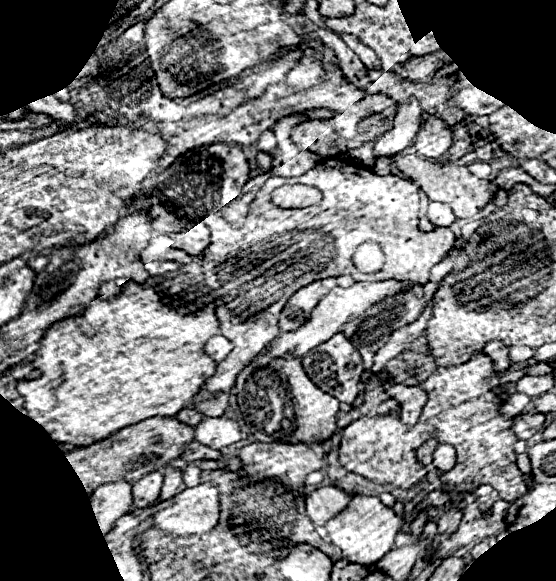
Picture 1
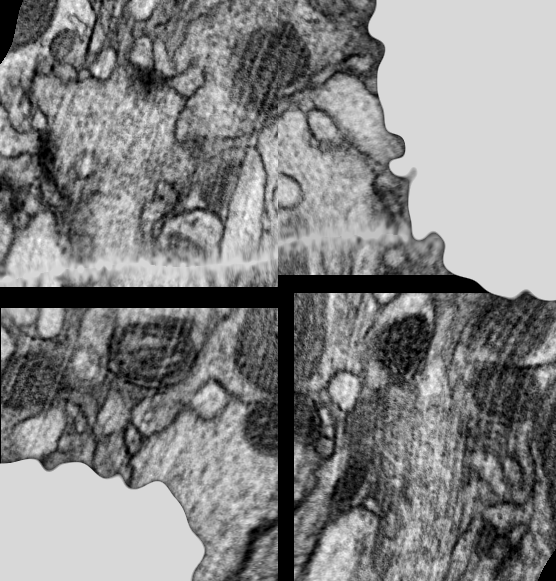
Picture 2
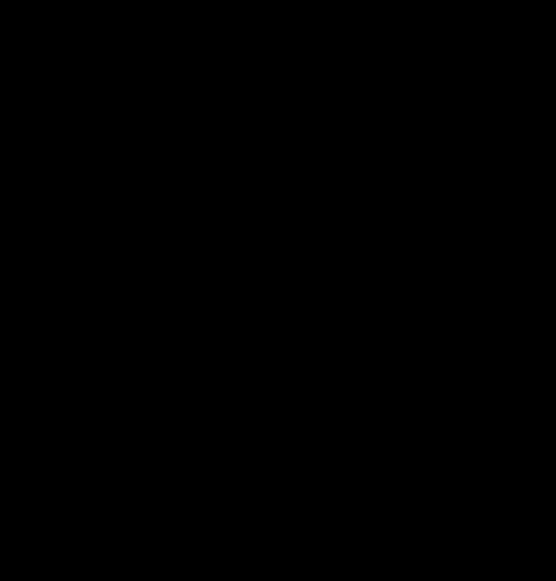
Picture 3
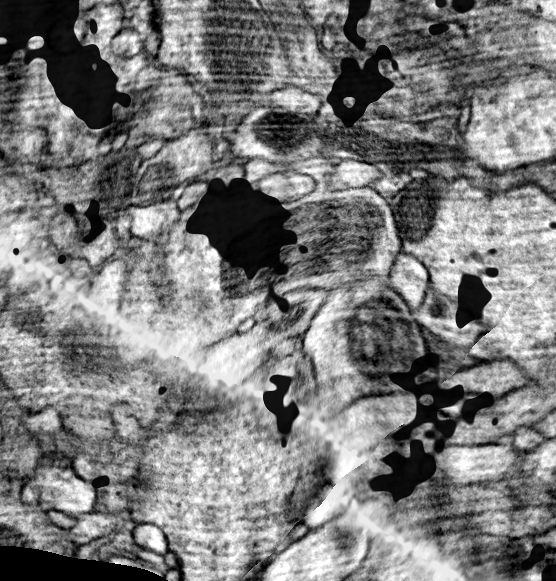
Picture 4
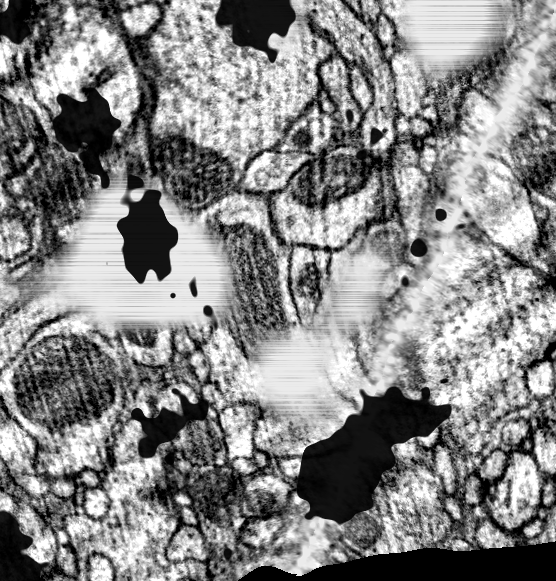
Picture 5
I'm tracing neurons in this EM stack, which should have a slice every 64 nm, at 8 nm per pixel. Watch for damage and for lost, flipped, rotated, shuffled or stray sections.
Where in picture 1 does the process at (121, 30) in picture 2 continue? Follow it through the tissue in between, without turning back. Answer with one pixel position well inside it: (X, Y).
(549, 402)

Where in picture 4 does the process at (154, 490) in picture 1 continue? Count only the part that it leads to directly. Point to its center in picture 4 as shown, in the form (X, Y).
(555, 424)

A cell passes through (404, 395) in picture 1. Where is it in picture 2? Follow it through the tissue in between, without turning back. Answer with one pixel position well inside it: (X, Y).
(165, 190)

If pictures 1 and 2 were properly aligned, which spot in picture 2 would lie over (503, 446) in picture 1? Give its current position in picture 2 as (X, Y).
(86, 97)

